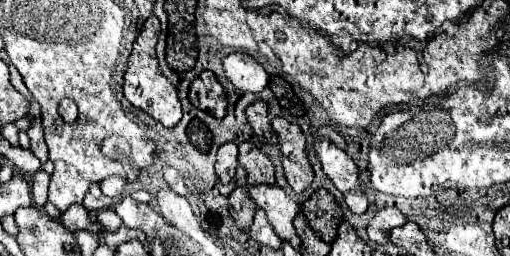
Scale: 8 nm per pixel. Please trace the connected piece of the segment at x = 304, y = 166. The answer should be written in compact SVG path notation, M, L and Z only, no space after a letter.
M281 117L271 121L273 129L281 139L281 153L283 153L283 167L285 179L295 189L295 193L305 191L313 183L313 167L307 157L307 139L299 125L289 123Z

